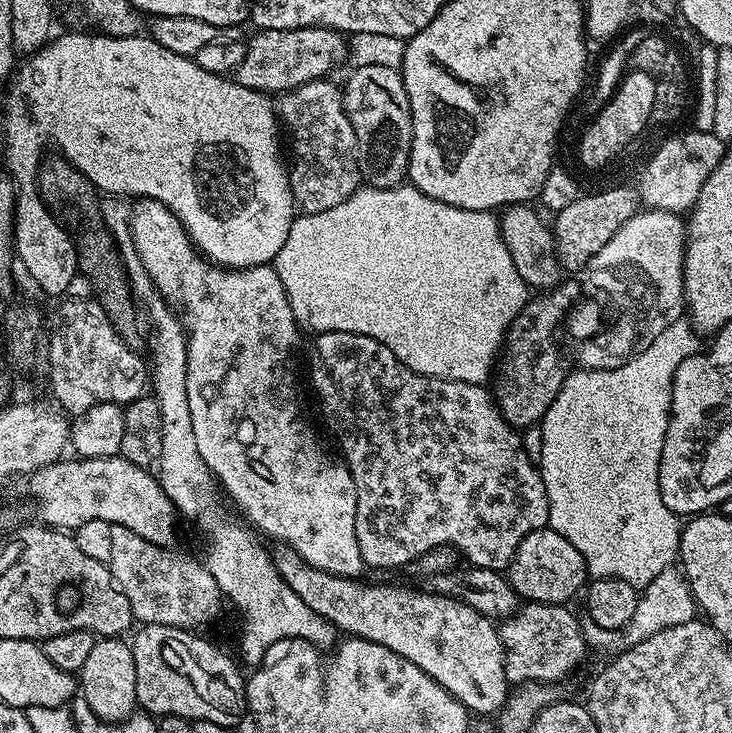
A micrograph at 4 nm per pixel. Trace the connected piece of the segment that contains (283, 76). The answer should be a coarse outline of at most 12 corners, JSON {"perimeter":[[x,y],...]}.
{"perimeter":[[333,28],[260,30],[236,83],[283,94],[347,61]]}

